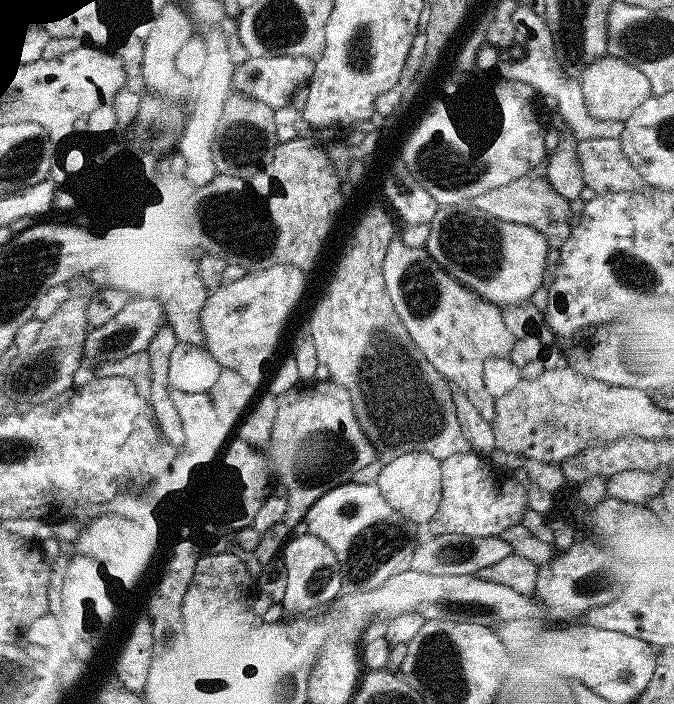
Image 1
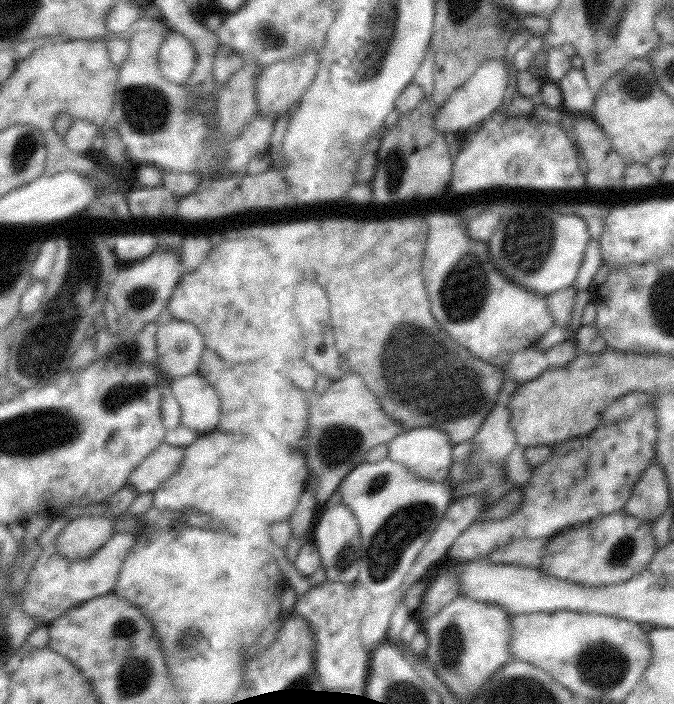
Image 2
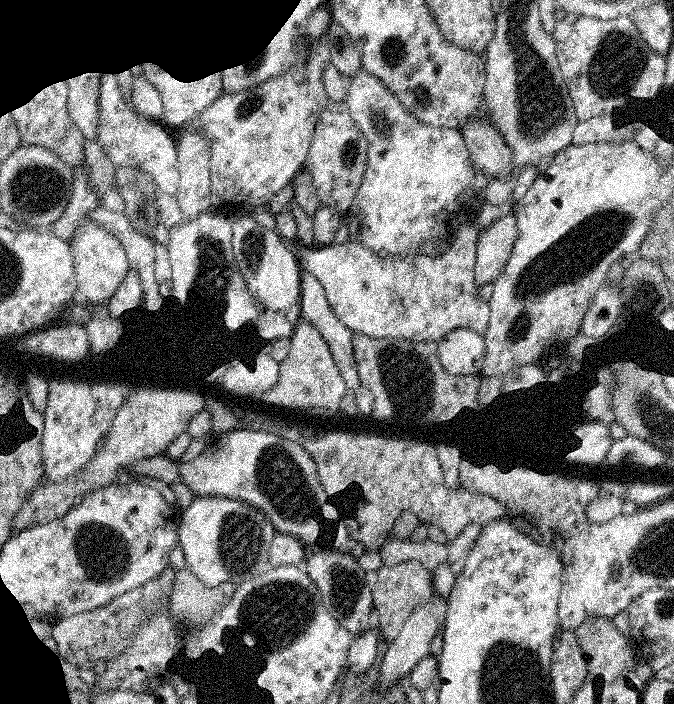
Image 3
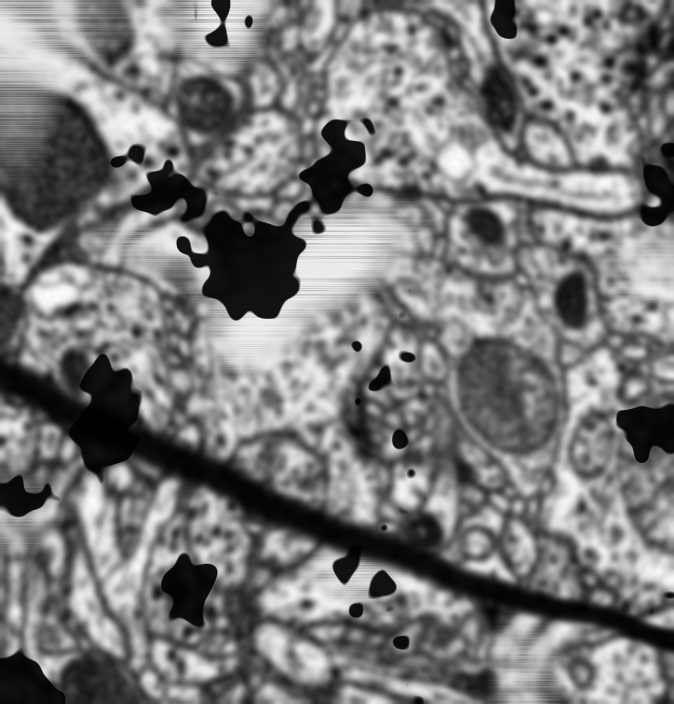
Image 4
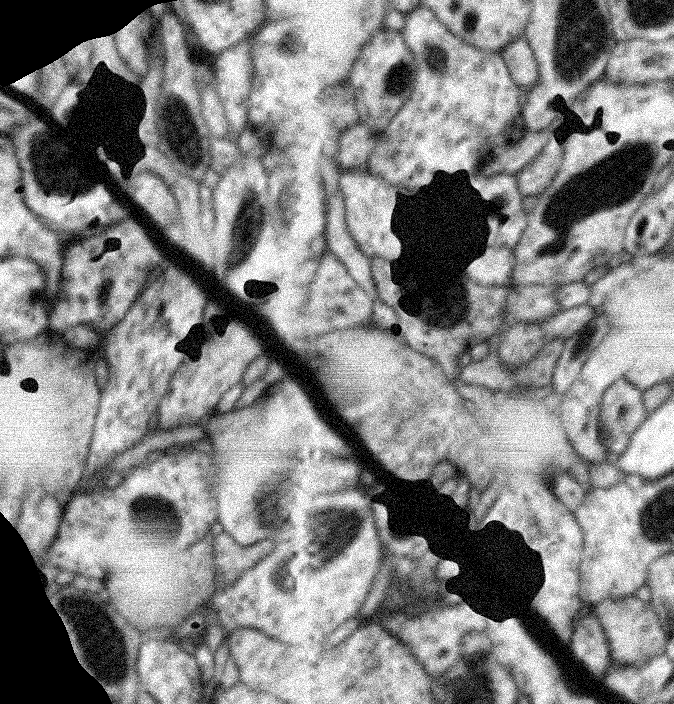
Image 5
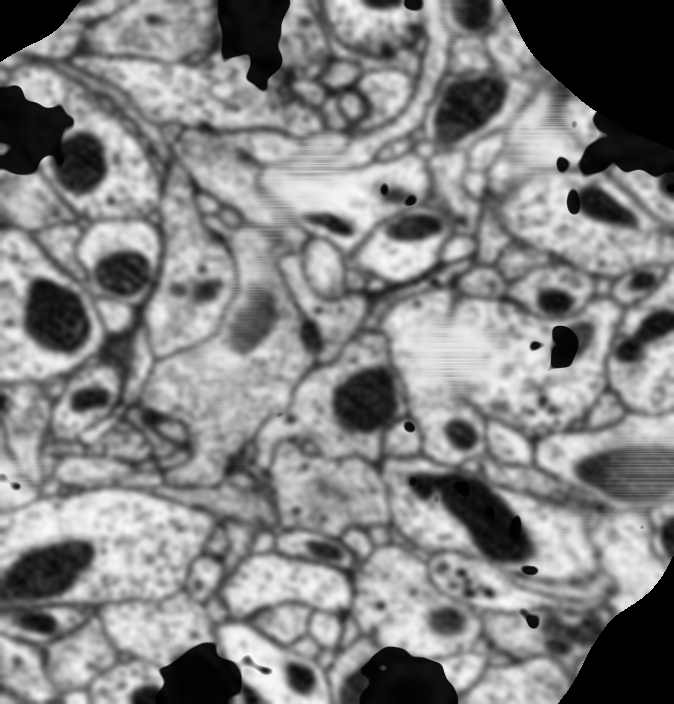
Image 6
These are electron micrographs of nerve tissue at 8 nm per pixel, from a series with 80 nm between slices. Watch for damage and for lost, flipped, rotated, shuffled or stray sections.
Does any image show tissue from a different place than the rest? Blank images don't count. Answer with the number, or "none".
4

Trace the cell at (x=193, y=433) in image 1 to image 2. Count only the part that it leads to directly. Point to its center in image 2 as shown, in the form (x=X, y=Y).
(x=200, y=404)

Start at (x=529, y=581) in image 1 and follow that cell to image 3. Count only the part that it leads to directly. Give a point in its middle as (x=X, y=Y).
(x=103, y=335)

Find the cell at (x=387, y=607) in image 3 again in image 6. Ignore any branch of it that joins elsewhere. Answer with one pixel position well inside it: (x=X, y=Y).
(x=130, y=444)

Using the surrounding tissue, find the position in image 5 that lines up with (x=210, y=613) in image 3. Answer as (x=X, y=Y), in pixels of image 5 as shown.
(x=250, y=571)

